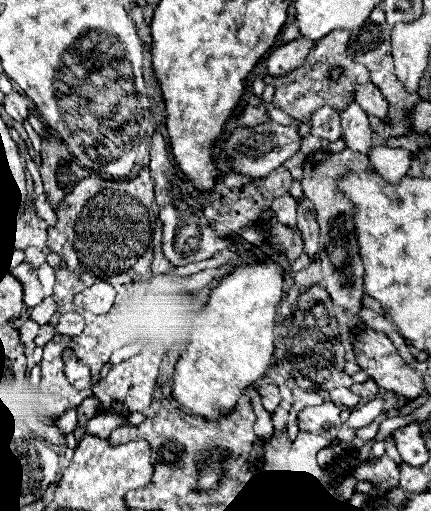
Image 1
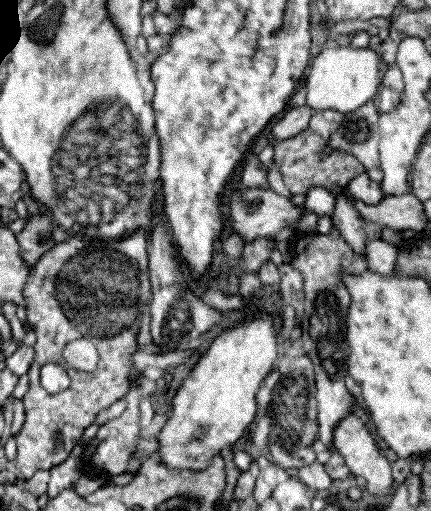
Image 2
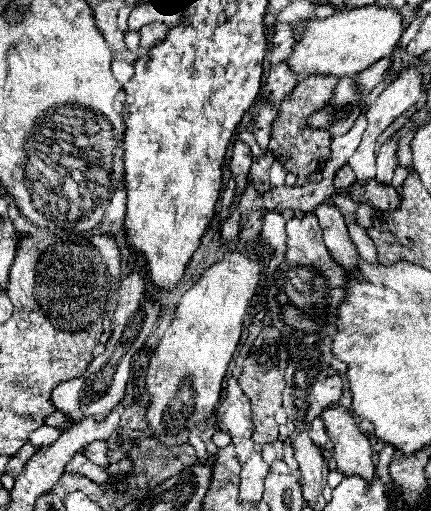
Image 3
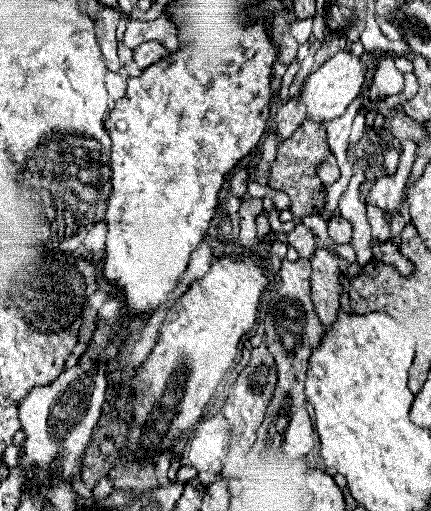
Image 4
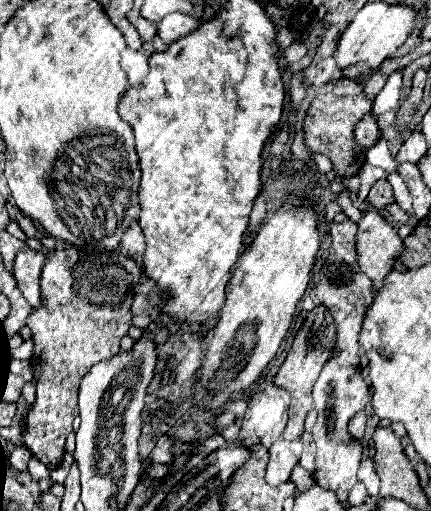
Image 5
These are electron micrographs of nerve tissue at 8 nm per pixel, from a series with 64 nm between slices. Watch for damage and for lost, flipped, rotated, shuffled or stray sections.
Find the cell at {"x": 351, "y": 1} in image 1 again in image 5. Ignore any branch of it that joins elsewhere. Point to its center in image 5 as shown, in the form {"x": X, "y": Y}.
{"x": 376, "y": 31}

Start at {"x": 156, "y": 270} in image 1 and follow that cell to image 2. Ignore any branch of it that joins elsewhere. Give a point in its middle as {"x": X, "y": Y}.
{"x": 145, "y": 338}

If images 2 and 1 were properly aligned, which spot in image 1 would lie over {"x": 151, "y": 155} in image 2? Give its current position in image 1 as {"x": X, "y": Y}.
{"x": 151, "y": 108}

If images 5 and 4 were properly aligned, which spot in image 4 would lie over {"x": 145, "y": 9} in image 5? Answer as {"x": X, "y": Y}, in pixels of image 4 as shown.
{"x": 126, "y": 35}

